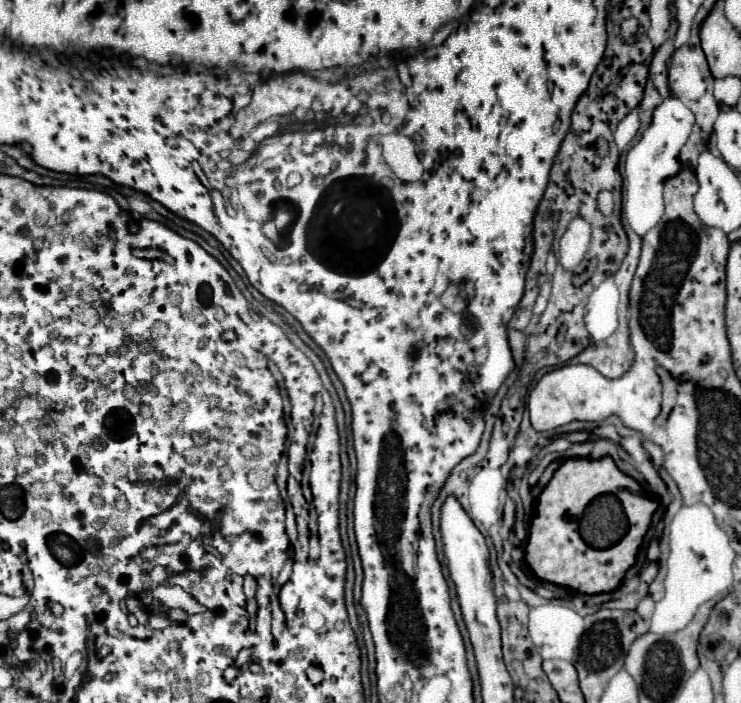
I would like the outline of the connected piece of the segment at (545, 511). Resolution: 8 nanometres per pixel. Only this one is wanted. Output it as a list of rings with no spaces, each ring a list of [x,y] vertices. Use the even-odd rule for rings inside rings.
[[[611,457],[565,459],[539,495],[537,515],[529,529],[525,561],[541,581],[569,587],[587,595],[613,591],[621,583],[625,571],[635,563],[655,509],[657,501],[643,495],[641,485],[633,477],[621,473]],[[603,493],[613,493],[619,497],[627,515],[627,533],[619,543],[607,545],[607,549],[595,549],[595,545],[587,545],[587,537],[583,537],[583,533],[579,535],[579,519],[583,521],[581,515],[583,509],[587,509],[587,503],[591,499],[595,501],[595,497]]]

